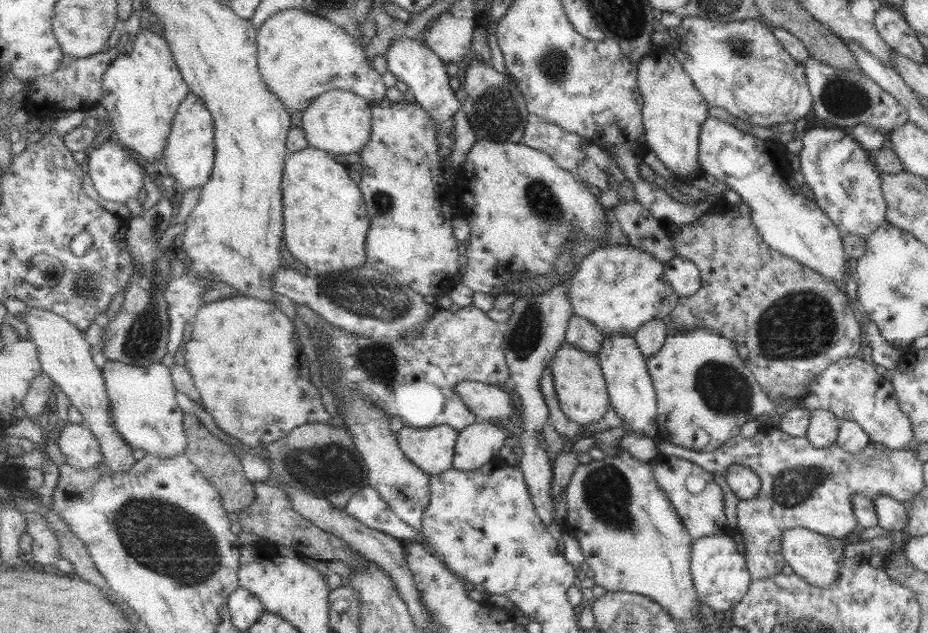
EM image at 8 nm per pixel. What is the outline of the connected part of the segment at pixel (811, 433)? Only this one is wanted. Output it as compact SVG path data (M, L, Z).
M813 410L805 437L816 448L824 448L837 441L839 418L829 410Z

